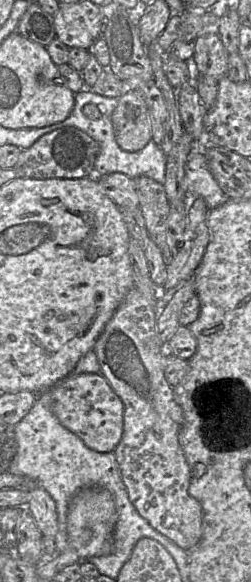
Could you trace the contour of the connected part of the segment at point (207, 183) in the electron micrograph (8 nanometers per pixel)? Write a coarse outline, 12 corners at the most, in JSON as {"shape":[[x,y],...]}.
{"shape":[[203,141],[190,151],[187,214],[197,197],[209,210],[230,200],[208,169]]}

